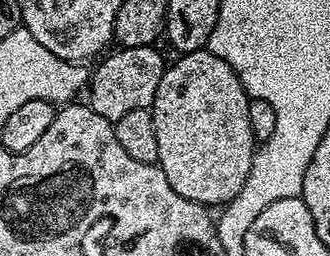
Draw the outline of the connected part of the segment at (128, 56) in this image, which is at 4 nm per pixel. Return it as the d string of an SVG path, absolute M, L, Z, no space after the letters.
M156 46L121 47L114 55L106 54L100 60L102 63L97 68L92 68L87 84L88 106L92 107L95 113L99 113L99 117L110 121L116 121L119 117L131 113L131 109L152 108L155 89L159 89L159 81L163 81L167 66L167 59L157 50Z

